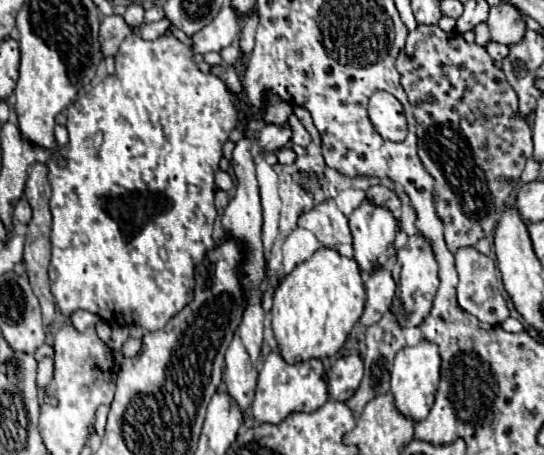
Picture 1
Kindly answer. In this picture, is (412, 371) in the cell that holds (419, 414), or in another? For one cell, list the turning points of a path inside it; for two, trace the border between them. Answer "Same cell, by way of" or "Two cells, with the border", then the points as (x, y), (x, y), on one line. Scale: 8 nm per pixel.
Same cell, by way of (412, 394)

